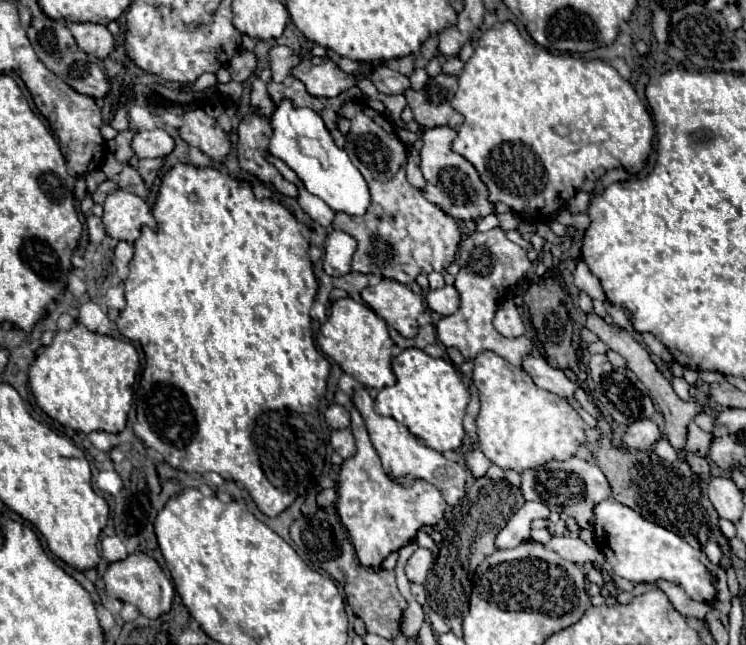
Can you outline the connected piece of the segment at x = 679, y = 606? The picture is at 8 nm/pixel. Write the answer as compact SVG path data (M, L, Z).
M656 580L656 582L650 582L650 584L656 584L658 588L662 588L662 590L666 592L666 596L670 598L672 606L687 618L702 619L710 610L714 610L714 606L712 606L710 602L692 600L678 584L672 584L672 582L668 582L668 580Z

